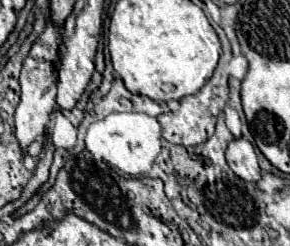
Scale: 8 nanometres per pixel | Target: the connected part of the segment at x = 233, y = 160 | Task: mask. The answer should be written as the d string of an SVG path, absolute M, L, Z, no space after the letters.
M243 137L233 139L229 143L229 147L227 147L227 163L233 169L233 173L237 177L241 177L243 181L259 181L261 179L257 153L255 153L253 145Z

